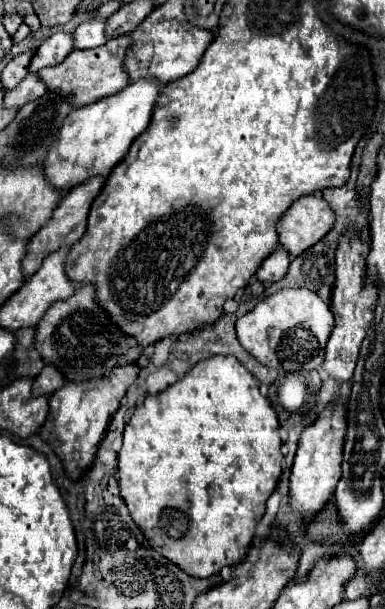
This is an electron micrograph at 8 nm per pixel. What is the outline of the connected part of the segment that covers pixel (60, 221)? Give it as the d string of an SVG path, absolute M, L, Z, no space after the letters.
M94 176L92 180L88 180L88 182L72 188L64 196L64 200L60 200L60 204L56 206L56 212L52 214L52 218L48 220L48 224L44 224L44 228L40 228L28 240L28 256L24 256L24 276L30 278L32 274L36 274L36 270L40 268L42 260L48 254L52 254L52 252L56 252L56 250L60 250L64 246L72 246L72 244L76 244L76 240L82 238L82 234L86 232L86 220L88 220L88 212L90 212L92 200L98 196L98 192L102 190L102 186L104 186L104 178L102 176Z

